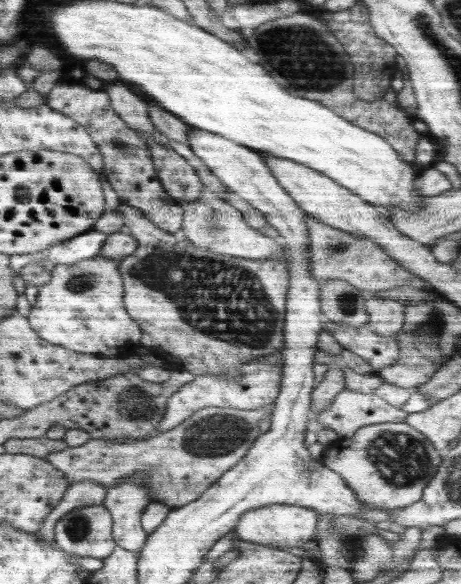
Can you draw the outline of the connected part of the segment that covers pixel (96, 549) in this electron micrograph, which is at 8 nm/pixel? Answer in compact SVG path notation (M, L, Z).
M102 504L77 507L63 517L59 517L55 527L55 541L61 551L65 551L73 557L105 559L116 548L112 526L112 515Z

